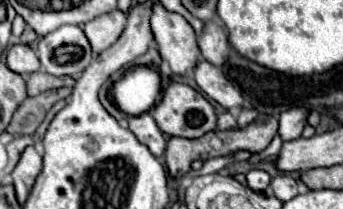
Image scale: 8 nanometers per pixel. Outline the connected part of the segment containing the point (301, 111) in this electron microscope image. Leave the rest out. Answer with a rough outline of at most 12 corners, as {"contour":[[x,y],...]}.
{"contour":[[312,108],[280,114],[282,140],[300,138]]}

